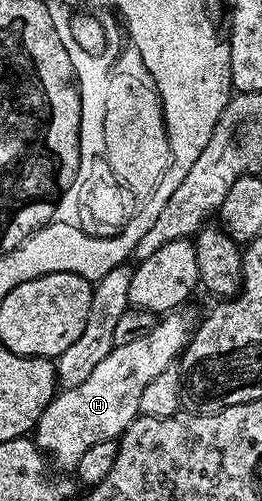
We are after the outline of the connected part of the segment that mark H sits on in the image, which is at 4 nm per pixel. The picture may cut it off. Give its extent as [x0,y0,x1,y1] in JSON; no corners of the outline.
[35,311,195,471]

